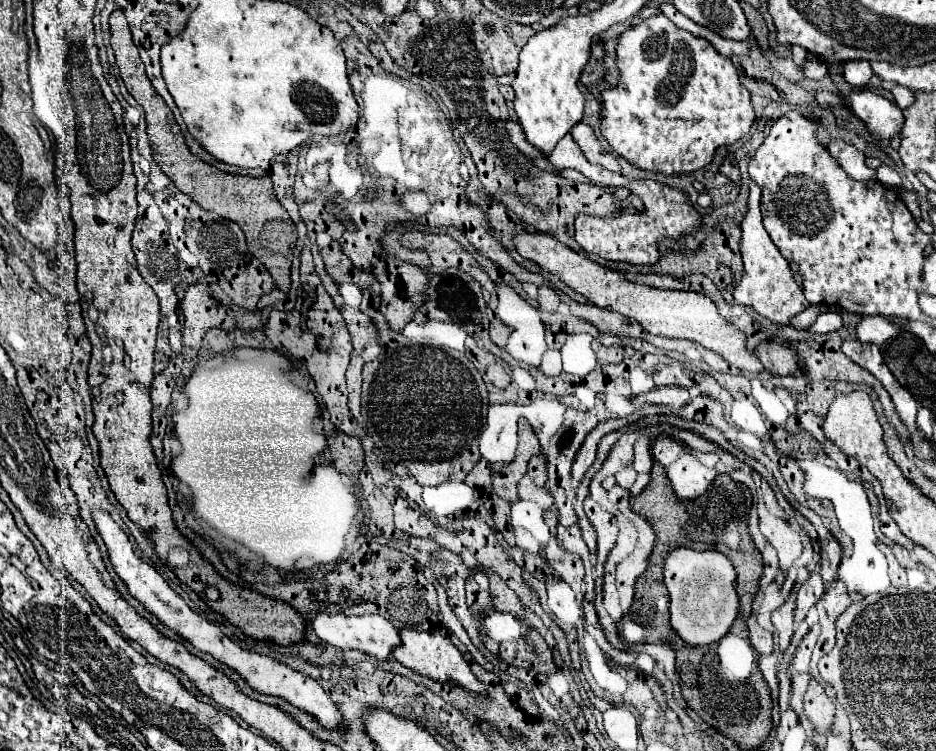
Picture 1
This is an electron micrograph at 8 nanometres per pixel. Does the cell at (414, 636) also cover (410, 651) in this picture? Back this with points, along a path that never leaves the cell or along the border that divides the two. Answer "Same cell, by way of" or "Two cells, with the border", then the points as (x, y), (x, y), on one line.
Same cell, by way of (414, 644)

